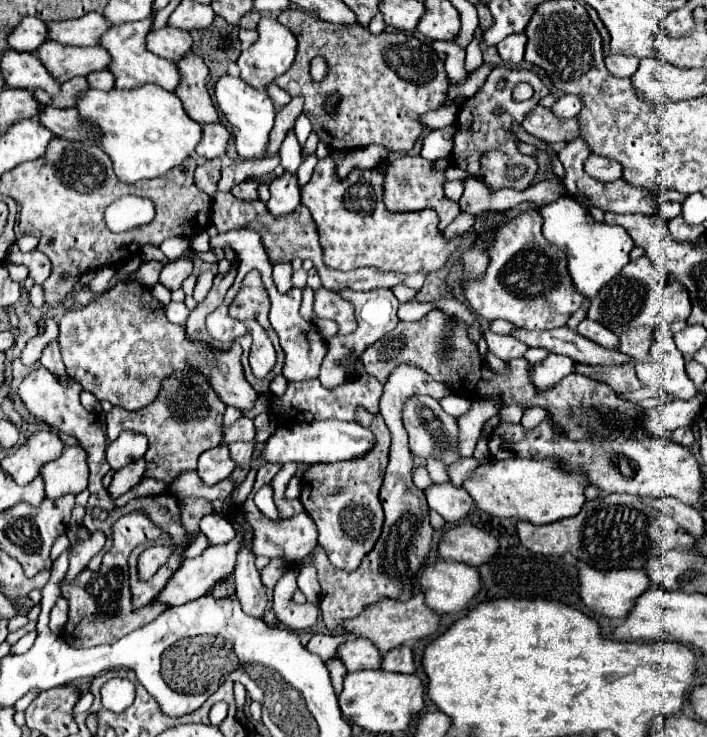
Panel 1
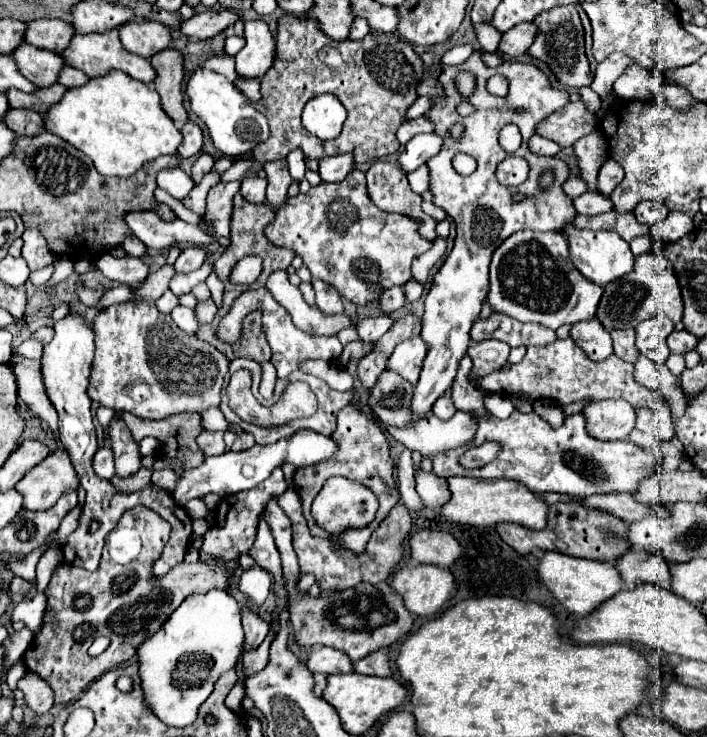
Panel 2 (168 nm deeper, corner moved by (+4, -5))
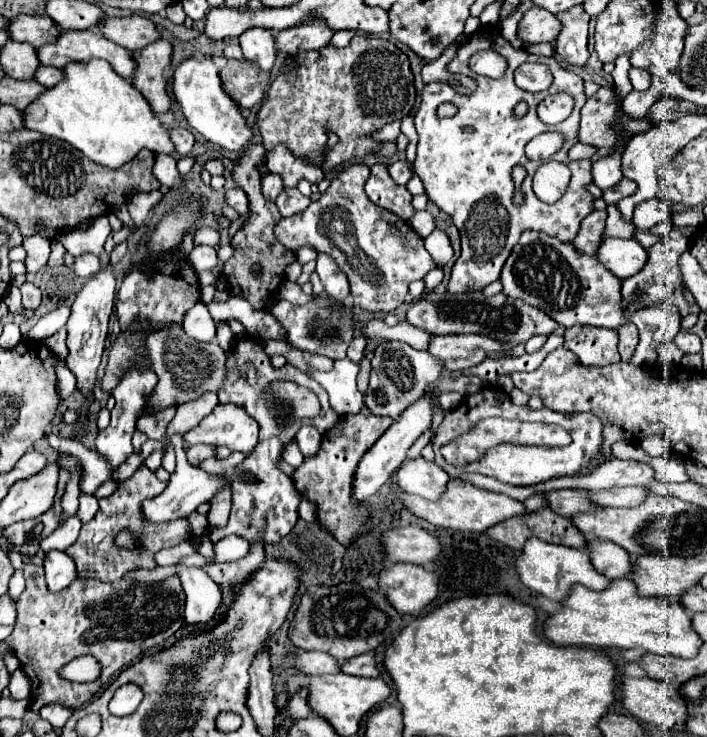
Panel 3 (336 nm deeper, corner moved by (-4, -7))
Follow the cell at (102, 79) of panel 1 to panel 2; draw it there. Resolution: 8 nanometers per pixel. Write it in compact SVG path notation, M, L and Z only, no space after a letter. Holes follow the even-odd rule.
M64 68L64 72L60 74L60 84L64 84L64 86L68 86L68 88L80 88L80 86L84 86L86 82L88 82L90 78L84 74L84 72L80 72L78 68Z

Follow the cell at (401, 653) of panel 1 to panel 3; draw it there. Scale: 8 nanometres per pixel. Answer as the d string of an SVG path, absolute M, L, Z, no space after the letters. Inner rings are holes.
M374 654L354 656L346 662L342 662L340 670L344 674L350 674L350 676L366 676L366 678L378 678L380 676L380 670L376 668L376 662L374 662Z

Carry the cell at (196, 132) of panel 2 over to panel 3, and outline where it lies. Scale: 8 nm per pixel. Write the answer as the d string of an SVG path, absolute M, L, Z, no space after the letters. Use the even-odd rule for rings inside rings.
M180 126L170 128L170 140L180 156L188 156L194 146L194 134L188 128L180 128Z

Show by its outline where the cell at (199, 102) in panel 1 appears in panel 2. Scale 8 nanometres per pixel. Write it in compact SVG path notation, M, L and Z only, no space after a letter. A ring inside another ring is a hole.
M166 48L164 52L158 52L156 58L152 58L152 64L158 72L156 76L156 92L160 92L164 110L168 116L176 122L188 122L190 114L184 108L182 92L184 92L184 56L174 50Z

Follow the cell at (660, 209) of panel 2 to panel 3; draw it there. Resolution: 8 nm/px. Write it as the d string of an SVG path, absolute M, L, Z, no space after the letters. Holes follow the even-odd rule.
M652 198L652 200L640 202L636 206L636 210L634 210L634 224L638 228L642 228L642 230L650 230L652 226L656 226L660 222L670 220L670 214L672 214L672 208L670 208L668 202Z

